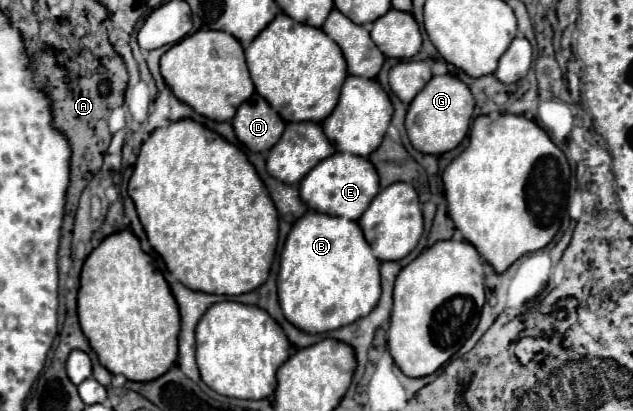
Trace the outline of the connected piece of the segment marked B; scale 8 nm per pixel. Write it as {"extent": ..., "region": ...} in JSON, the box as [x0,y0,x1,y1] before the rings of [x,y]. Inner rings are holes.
{"extent":[279,212,379,334],"region":[[[305,212],[293,224],[279,262],[279,304],[285,318],[303,332],[319,334],[367,316],[379,296],[379,266],[359,224],[343,216]]]}

